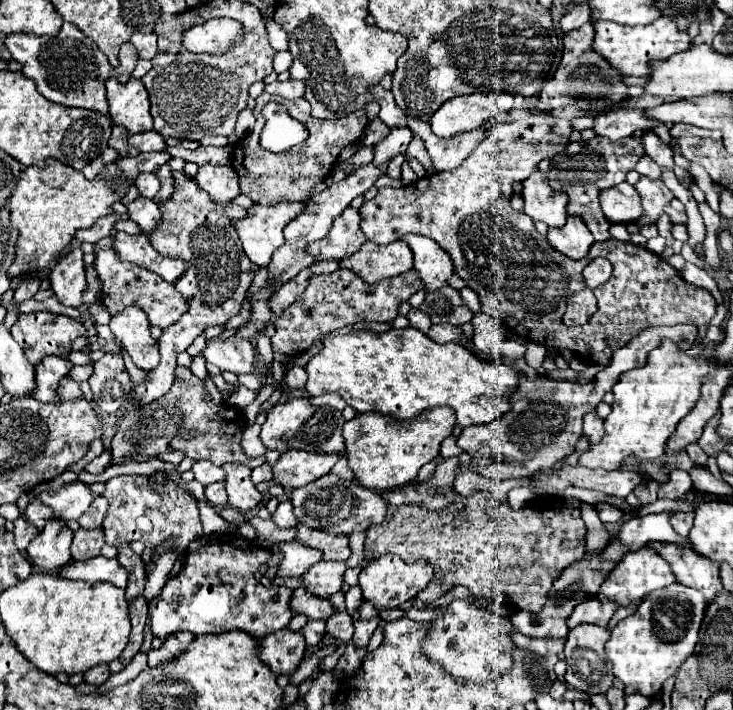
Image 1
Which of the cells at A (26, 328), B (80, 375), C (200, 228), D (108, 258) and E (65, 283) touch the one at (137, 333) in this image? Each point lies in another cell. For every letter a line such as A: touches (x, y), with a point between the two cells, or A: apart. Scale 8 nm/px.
A: apart
B: apart
C: touches (159, 356)
D: touches (139, 308)
E: apart

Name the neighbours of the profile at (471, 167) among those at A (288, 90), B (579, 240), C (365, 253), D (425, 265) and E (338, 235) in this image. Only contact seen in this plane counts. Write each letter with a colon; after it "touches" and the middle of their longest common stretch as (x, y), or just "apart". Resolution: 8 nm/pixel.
A: apart
B: touches (566, 254)
C: touches (382, 244)
D: touches (435, 242)
E: touches (360, 224)

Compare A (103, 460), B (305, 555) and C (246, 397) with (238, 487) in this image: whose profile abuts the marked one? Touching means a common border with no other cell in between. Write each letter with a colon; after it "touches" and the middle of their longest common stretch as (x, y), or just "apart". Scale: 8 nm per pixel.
A: apart
B: apart
C: apart

